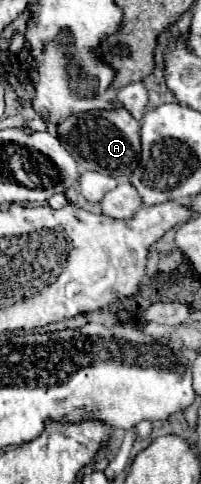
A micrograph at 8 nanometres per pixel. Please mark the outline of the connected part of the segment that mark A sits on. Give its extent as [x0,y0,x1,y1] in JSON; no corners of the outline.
[57,106,139,178]

